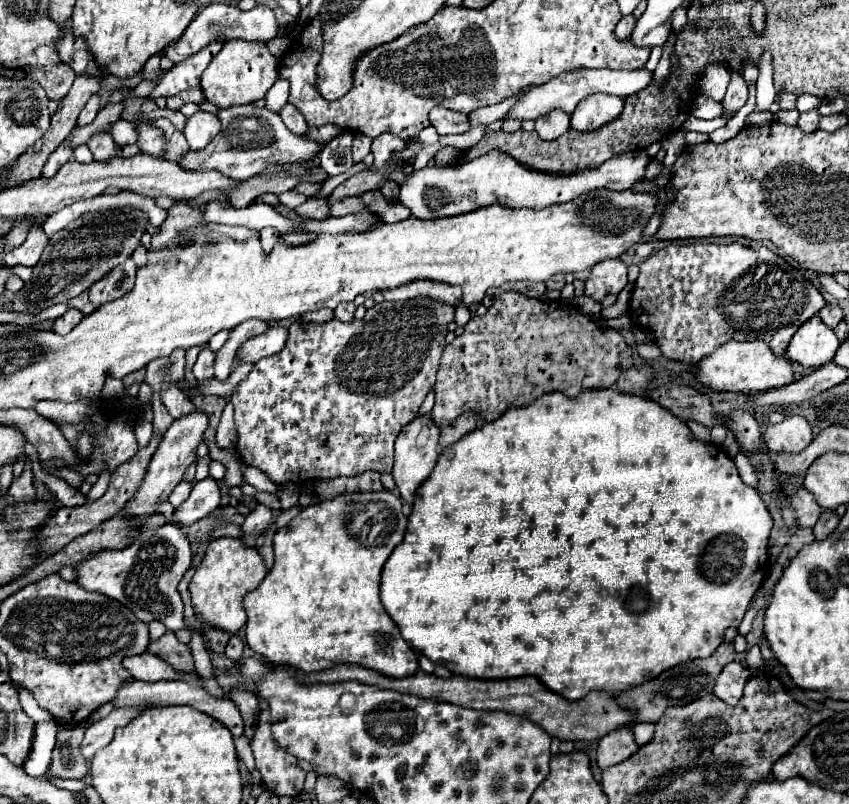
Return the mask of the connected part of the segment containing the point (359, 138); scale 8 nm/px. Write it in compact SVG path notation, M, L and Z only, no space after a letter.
M360 133L354 135L352 153L354 153L354 161L356 161L356 163L360 163L360 161L370 153L370 143L372 143L372 139L368 139L366 135L360 135Z

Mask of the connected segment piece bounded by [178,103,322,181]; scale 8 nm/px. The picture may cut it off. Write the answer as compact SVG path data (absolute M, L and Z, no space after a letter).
M252 103L220 109L218 117L222 121L222 131L202 151L184 153L178 161L184 169L196 169L196 171L216 169L222 175L228 175L230 179L246 181L246 179L262 173L270 165L288 167L288 165L296 165L296 163L308 163L314 157L318 157L322 151L322 145L318 141L314 141L306 135L296 135L296 133L288 131L278 113L274 113L270 109L260 109Z

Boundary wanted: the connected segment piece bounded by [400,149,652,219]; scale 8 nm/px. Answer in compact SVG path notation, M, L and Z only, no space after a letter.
M642 149L642 151L630 151L628 155L616 155L596 171L580 171L576 175L544 175L540 171L532 171L524 165L518 165L510 155L504 155L502 151L490 151L488 155L482 155L464 165L424 167L408 173L406 181L400 183L400 201L418 219L440 219L462 215L478 207L486 207L490 203L500 203L512 209L518 207L544 209L554 203L566 203L582 193L600 187L614 191L632 189L634 183L644 179L644 171L650 161L652 161L650 155Z

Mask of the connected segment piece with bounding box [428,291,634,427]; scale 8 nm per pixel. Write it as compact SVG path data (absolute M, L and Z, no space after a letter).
M506 291L492 303L484 317L472 317L464 333L446 345L434 387L436 403L428 417L438 427L448 427L448 423L462 413L480 413L482 421L494 421L508 405L526 405L546 393L560 391L568 397L576 397L588 389L608 389L616 383L618 375L632 365L632 349L624 337L614 329L600 331L576 305L546 303L518 291Z

